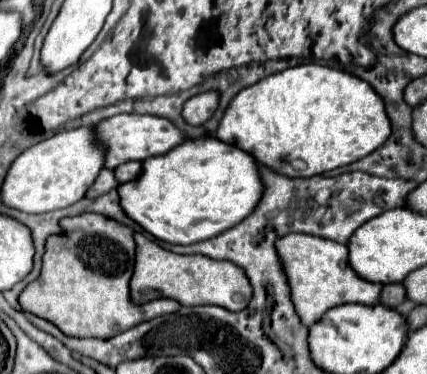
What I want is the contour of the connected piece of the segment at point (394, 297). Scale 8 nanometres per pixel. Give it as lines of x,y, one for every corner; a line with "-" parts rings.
395,283
395,285
383,285
381,295
379,295
379,303
385,303
387,307
397,307
399,303
403,303
405,299
405,289
403,285

